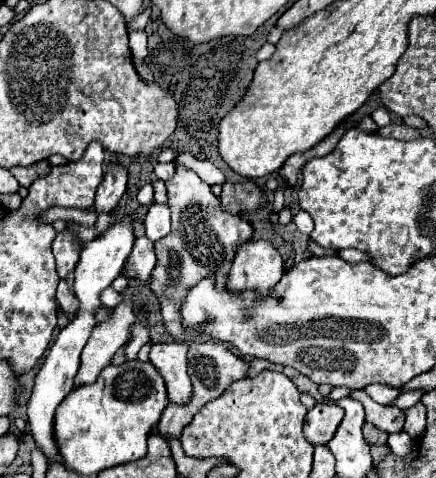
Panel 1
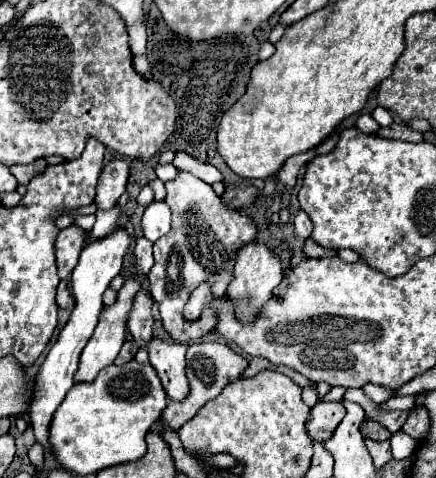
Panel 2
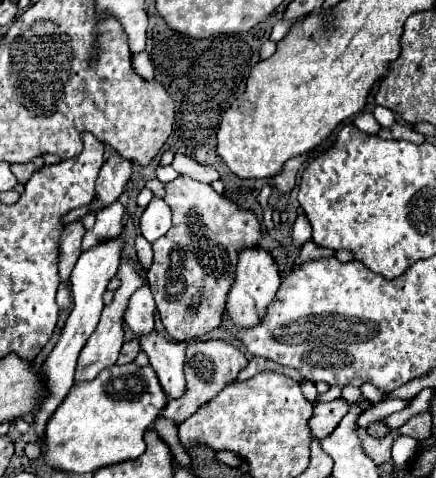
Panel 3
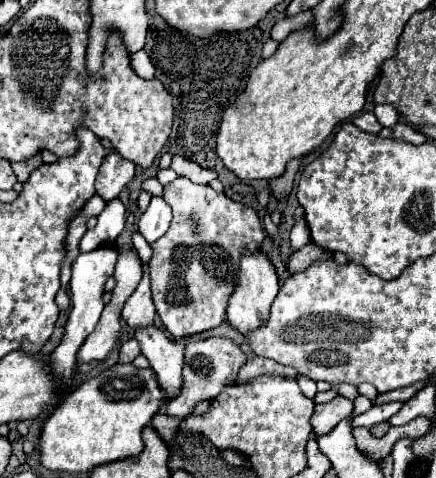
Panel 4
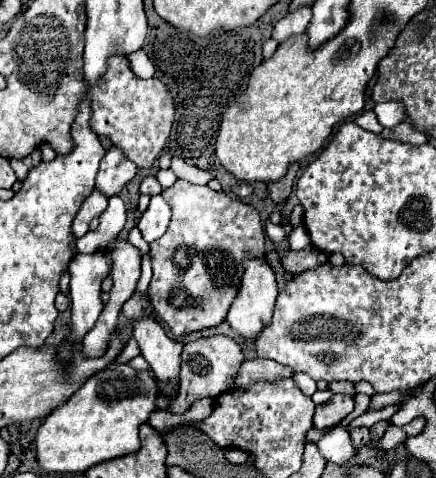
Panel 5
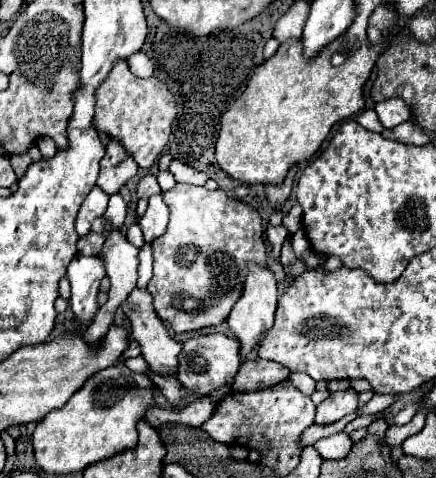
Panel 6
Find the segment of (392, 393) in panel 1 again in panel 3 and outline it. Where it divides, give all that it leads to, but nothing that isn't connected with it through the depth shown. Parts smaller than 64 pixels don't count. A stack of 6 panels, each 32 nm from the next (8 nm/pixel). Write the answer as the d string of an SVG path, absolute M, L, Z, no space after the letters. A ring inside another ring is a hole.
M362 384L360 390L362 390L364 398L368 398L372 404L376 404L376 402L380 402L384 398L384 392L378 392L378 388L372 386L372 384Z

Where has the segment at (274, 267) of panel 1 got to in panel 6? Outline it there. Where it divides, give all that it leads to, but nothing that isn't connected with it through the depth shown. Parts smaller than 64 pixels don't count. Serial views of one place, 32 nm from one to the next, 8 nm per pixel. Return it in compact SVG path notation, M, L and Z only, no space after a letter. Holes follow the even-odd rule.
M252 266L248 272L248 278L244 282L244 292L240 296L240 300L234 304L230 316L226 318L228 326L232 328L232 332L236 334L238 342L240 342L240 358L242 362L248 360L248 354L260 344L264 332L268 332L268 328L272 328L274 324L274 314L276 314L276 280L274 274L268 268L258 268Z

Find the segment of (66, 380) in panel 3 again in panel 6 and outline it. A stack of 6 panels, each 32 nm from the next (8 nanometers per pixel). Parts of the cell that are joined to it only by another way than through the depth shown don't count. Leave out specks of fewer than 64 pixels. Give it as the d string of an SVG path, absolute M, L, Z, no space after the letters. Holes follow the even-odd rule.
M78 254L68 264L66 278L70 280L70 286L72 286L70 308L72 308L74 316L80 320L82 330L86 330L86 326L92 322L94 314L98 312L96 294L98 294L100 280L104 276L106 276L106 270L98 256Z

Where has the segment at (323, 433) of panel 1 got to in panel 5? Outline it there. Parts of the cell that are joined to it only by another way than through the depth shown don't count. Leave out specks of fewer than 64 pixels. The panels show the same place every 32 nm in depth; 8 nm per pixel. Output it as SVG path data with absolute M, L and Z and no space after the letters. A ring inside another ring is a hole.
M334 394L328 402L316 406L314 414L314 426L316 428L330 428L336 426L344 416L348 416L354 410L356 402L352 394Z

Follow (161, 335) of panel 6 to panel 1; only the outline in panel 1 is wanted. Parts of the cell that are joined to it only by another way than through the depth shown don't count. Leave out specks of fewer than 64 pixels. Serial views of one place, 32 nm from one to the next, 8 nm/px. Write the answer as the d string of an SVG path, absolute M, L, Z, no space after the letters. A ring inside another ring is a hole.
M176 342L172 344L152 344L150 362L160 372L166 382L170 402L184 404L192 396L192 384L188 376L188 360L186 360L188 344L182 344L182 350Z

